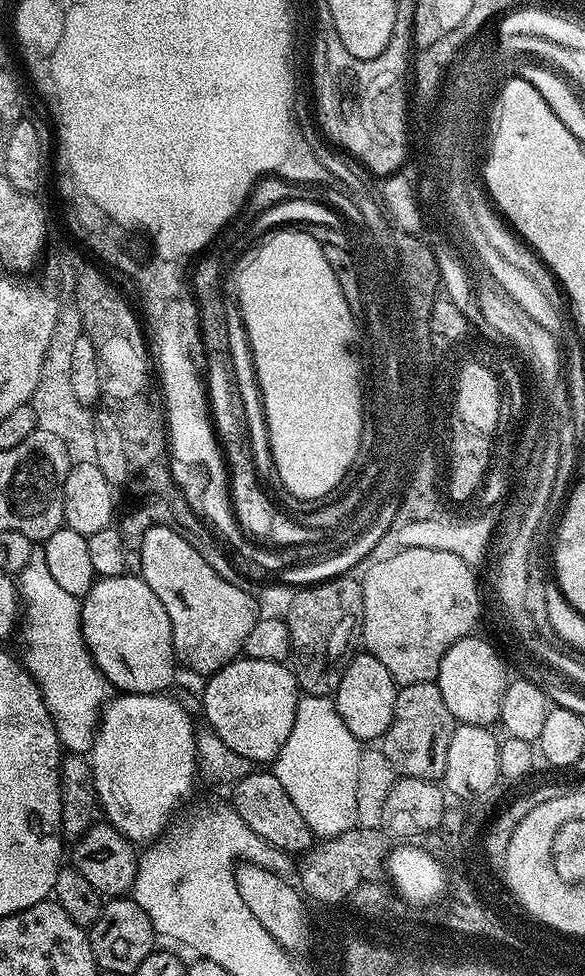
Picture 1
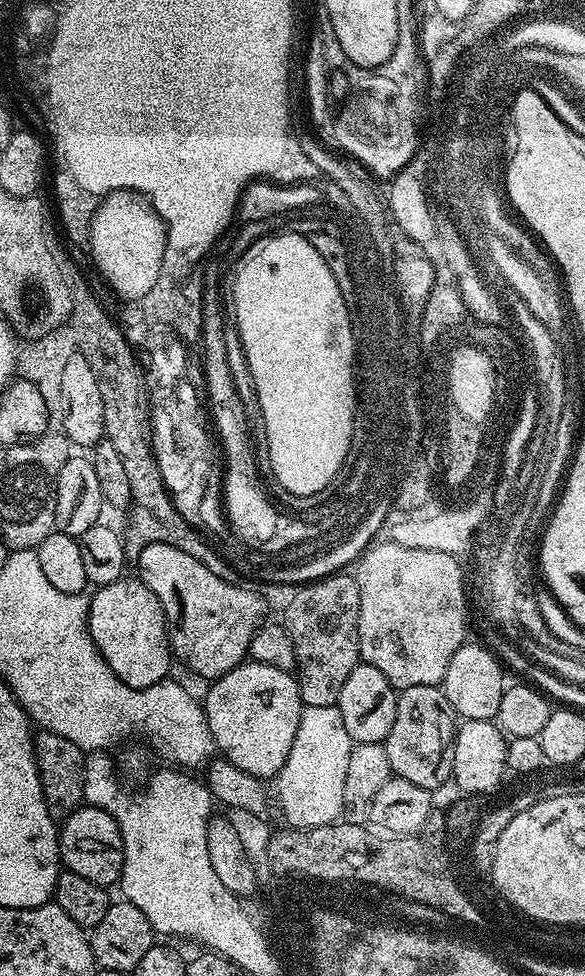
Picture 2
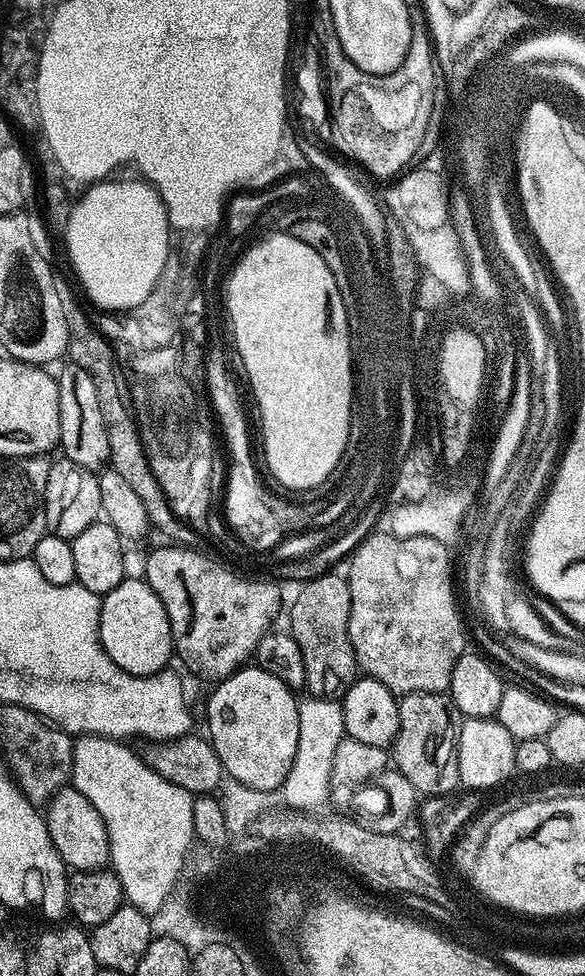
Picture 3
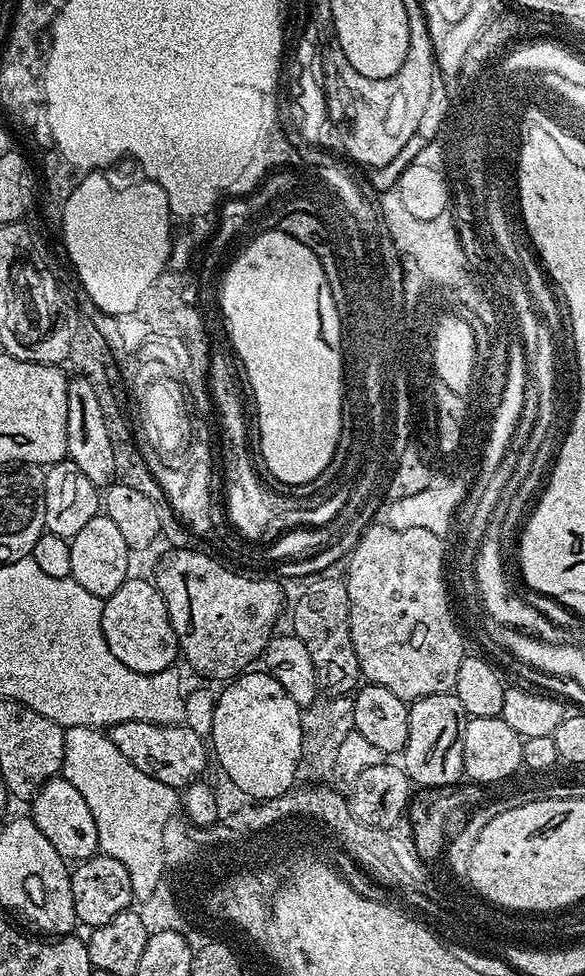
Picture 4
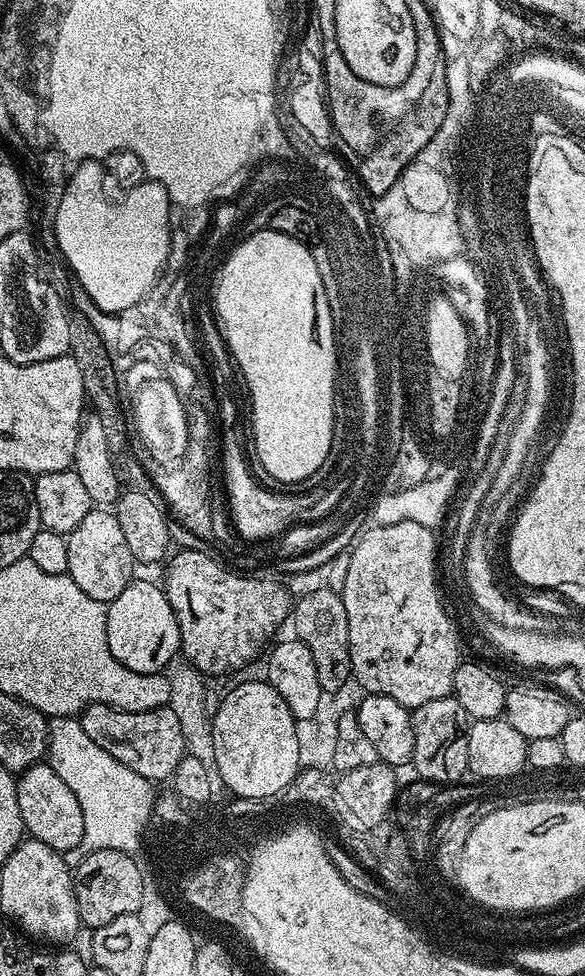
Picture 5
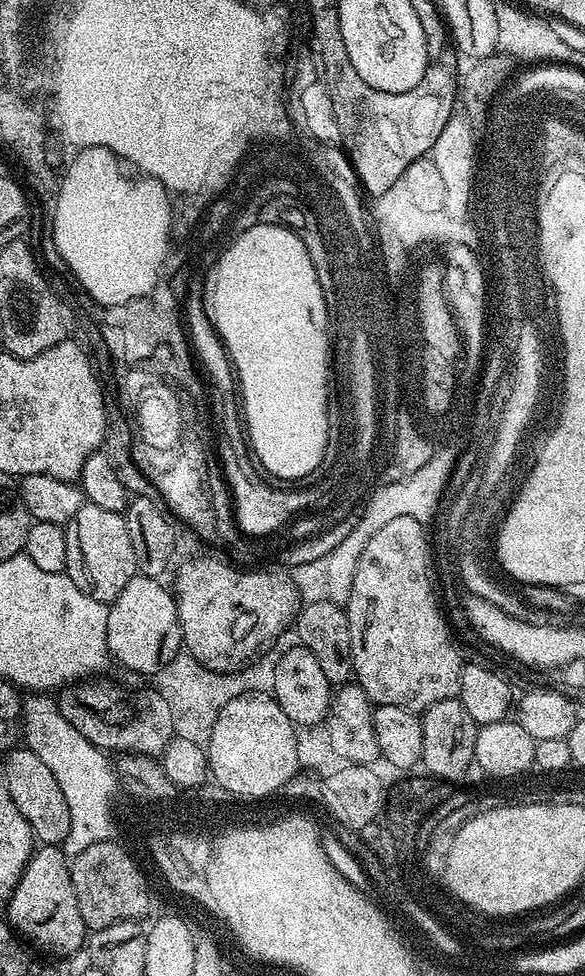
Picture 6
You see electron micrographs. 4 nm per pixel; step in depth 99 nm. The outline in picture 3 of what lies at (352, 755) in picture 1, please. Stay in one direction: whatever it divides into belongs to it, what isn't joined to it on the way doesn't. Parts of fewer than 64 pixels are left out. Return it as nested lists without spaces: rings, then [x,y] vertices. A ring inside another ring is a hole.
[[[304,698],[299,701],[299,705],[298,754],[294,758],[294,766],[290,766],[290,774],[282,789],[285,800],[283,803],[289,809],[299,805],[309,812],[315,812],[329,803],[328,791],[330,790],[330,774],[334,766],[334,752],[338,750],[338,742],[346,735],[344,710],[340,700]]]

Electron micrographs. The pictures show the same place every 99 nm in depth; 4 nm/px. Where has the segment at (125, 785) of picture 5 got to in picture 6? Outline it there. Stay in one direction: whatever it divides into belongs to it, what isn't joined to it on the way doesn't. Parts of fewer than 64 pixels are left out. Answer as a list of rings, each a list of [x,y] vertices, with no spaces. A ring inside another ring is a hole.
[[[32,694],[23,701],[22,740],[52,771],[66,797],[66,806],[70,806],[70,834],[62,845],[64,855],[71,858],[82,854],[86,846],[112,840],[114,817],[108,807],[113,788],[112,773],[108,766],[112,760],[101,749],[82,738],[82,734],[78,734],[78,730],[74,730],[66,718],[62,718],[59,703],[51,695]]]

